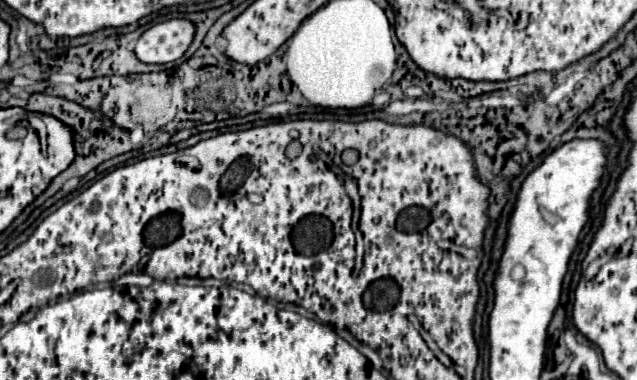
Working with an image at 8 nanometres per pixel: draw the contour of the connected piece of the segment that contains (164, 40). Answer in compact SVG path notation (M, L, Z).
M172 18L148 28L134 48L136 56L148 64L168 64L178 60L196 34L194 22L186 18Z

